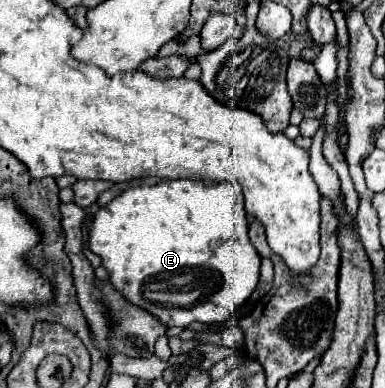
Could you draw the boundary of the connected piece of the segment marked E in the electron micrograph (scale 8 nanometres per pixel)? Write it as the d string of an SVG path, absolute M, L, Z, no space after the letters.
M167 180L155 186L139 186L139 188L129 188L125 190L121 196L113 198L105 208L99 208L99 212L95 214L93 226L91 226L91 250L101 256L103 266L109 270L111 282L113 286L121 292L121 296L131 302L133 306L139 306L141 310L153 314L161 324L165 324L167 328L173 326L189 326L191 322L205 322L205 324L223 324L225 320L233 318L237 308L241 308L247 298L251 296L251 292L255 290L257 282L259 282L259 264L261 264L261 256L257 254L255 246L251 244L249 236L247 236L249 224L247 224L247 214L245 214L245 204L243 204L243 196L241 196L241 188L239 184L229 184L229 182L221 182L217 186L205 186L201 182L193 182L193 180Z

